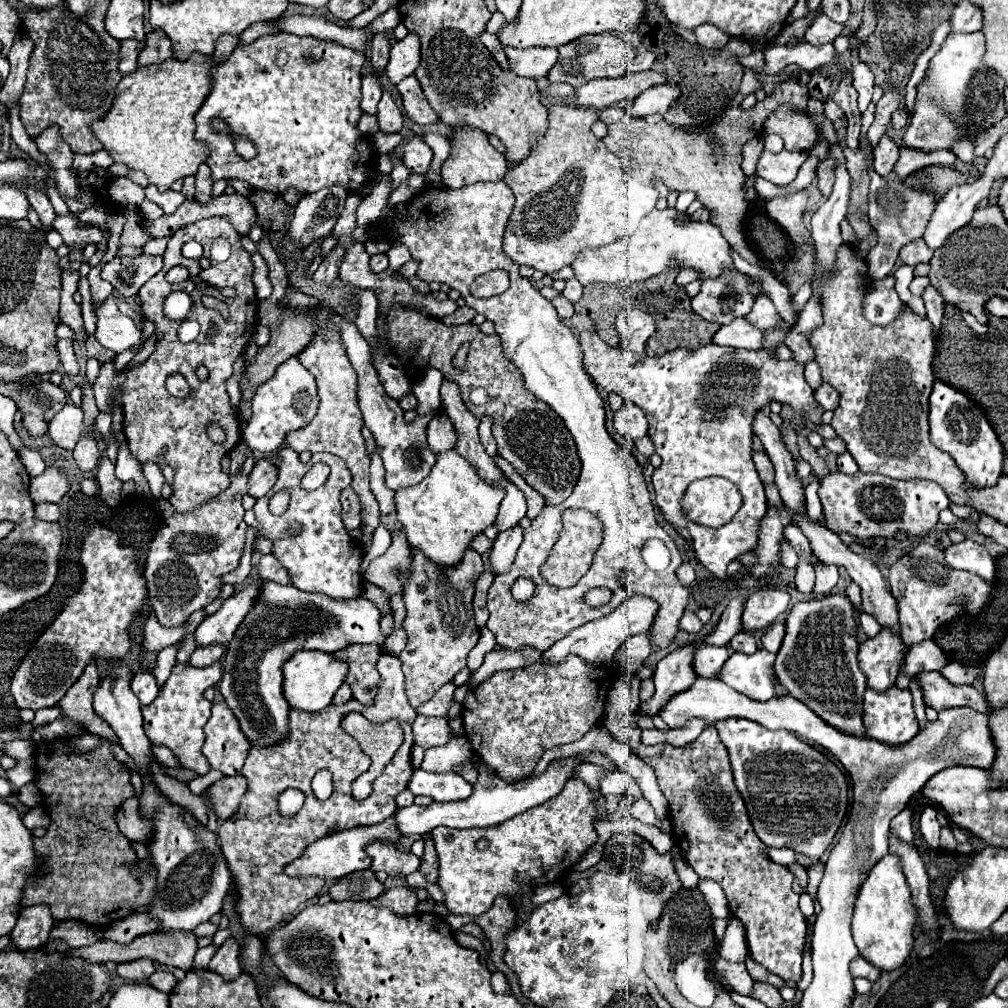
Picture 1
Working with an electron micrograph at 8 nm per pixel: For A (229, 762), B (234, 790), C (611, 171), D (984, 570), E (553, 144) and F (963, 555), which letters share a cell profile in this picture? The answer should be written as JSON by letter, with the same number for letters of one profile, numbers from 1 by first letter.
{"A":1,"B":2,"C":3,"D":4,"E":3,"F":4}

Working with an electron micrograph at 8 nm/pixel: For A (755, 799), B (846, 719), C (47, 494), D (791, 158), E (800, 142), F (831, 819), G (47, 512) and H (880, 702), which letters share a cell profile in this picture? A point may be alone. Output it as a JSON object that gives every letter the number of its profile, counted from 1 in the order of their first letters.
{"A":1,"B":2,"C":3,"D":4,"E":5,"F":1,"G":6,"H":7}

